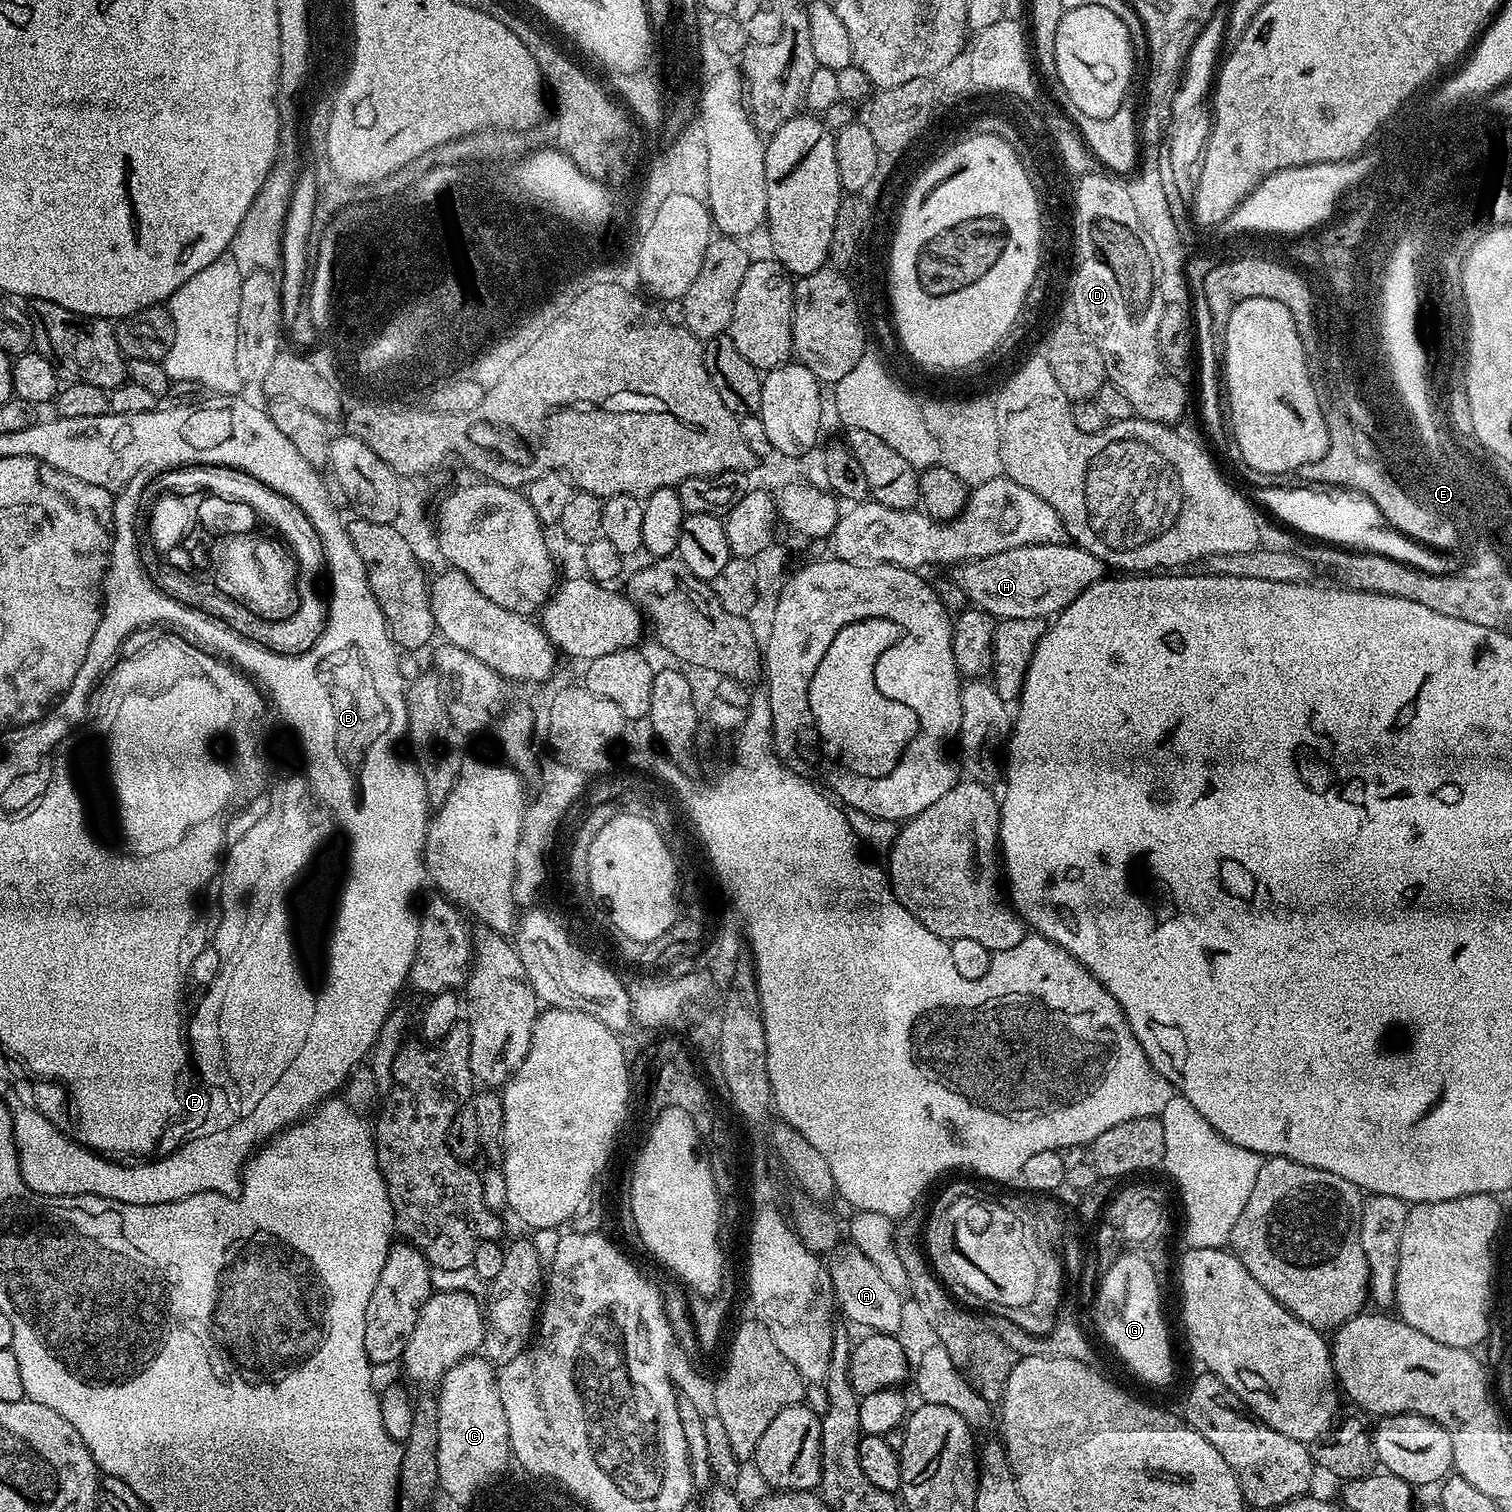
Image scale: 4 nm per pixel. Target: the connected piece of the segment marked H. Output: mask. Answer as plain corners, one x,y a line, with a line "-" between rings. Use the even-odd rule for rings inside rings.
1032,544
1029,548
1002,550
1002,554
990,554
981,560
969,560
957,564
951,569
950,579
966,594
966,598
975,607
981,608
992,616
1005,620
1044,620
1059,614
1064,608
1069,608
1074,600
1084,593
1087,588
1105,579
1106,566
1097,556
1090,554
1084,548
1075,544

